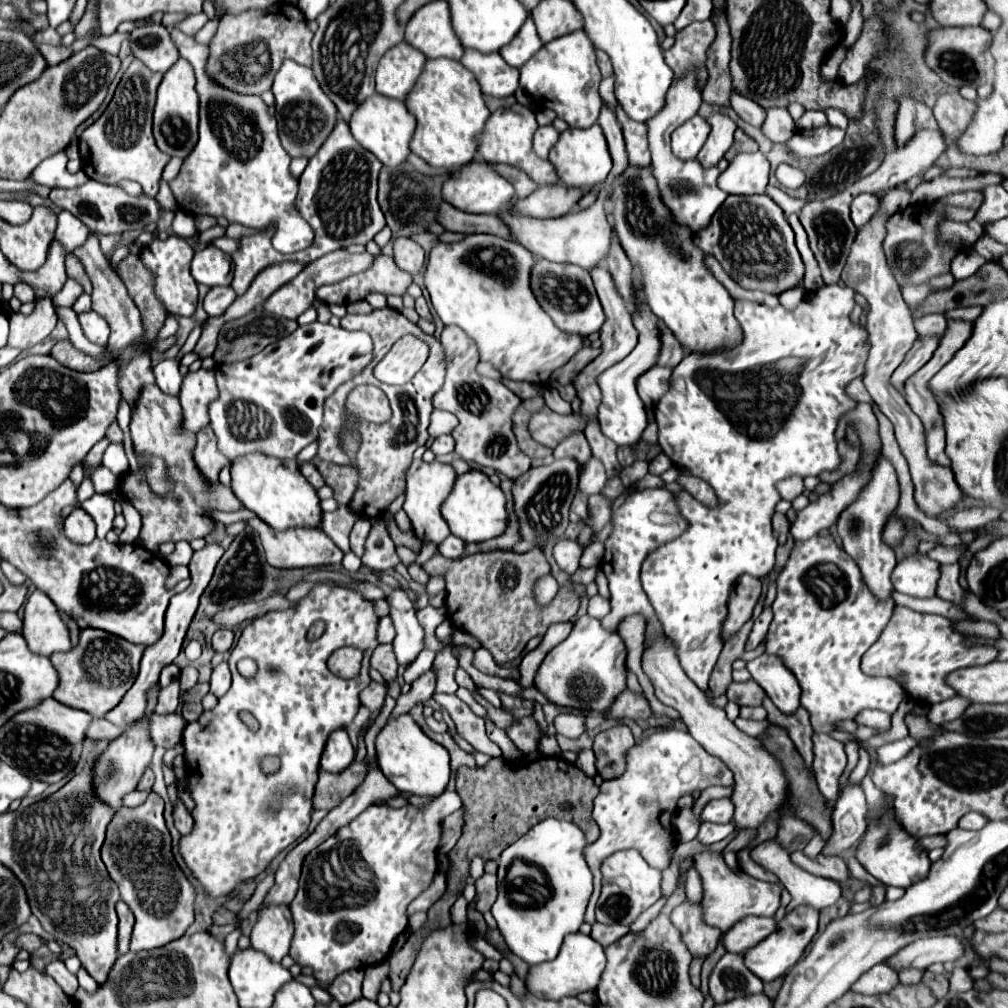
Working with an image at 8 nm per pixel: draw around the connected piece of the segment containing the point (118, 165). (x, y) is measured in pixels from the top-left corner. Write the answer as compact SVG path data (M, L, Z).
M141 60L131 62L103 116L99 116L99 120L95 120L81 132L81 166L89 178L103 184L117 184L119 180L127 178L139 182L147 196L155 196L159 192L161 172L171 160L167 154L159 152L151 134L151 112L161 78L163 74L149 72L149 68Z

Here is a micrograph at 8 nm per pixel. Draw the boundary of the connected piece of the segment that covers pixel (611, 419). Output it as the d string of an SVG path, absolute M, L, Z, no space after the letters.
M641 306L637 312L633 312L633 324L639 332L639 344L633 348L633 352L623 358L621 362L617 362L615 366L607 368L599 378L599 386L603 392L603 400L599 406L599 414L597 420L601 424L601 432L613 440L617 446L633 446L639 442L641 432L647 426L647 418L645 418L645 410L643 410L643 402L637 394L635 388L635 380L647 372L651 366L657 364L657 356L659 356L659 330L655 328L659 320L649 312L647 306Z

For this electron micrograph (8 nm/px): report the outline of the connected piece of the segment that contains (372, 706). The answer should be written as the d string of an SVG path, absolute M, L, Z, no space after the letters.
M371 682L371 684L359 694L359 700L361 700L361 704L363 704L365 708L369 708L371 712L375 712L375 710L379 710L379 708L383 706L385 694L387 694L387 688L385 688L385 686L381 686L381 684L377 684L377 682Z

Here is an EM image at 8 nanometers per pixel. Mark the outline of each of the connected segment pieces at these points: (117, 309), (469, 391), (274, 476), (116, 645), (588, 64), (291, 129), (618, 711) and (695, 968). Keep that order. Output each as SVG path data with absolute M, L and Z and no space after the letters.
M89 232L87 240L83 246L73 250L73 256L79 258L79 262L85 266L87 276L93 282L93 310L103 316L111 328L111 336L109 336L109 350L115 352L115 364L119 368L119 388L123 398L131 404L135 404L139 390L147 384L155 382L153 370L151 370L151 342L145 342L145 328L141 322L141 312L135 306L135 302L129 298L125 284L121 282L121 278L117 274L113 274L109 260L103 256L101 246L99 246L99 238Z
M445 326L439 340L447 356L447 378L443 388L433 396L433 408L453 412L459 418L459 426L453 430L455 452L465 462L493 468L507 478L517 480L531 466L531 458L519 450L517 438L511 430L511 416L521 404L519 396L515 396L503 382L477 374L477 348L461 328Z
M263 454L239 456L231 464L231 488L241 504L247 510L255 512L271 528L321 528L321 500L317 496L317 490L311 488L311 484L307 484L307 480L297 470L295 460L277 460Z
M81 630L79 644L75 648L71 648L69 652L55 652L51 656L51 662L59 672L59 686L53 692L53 698L71 708L85 710L93 718L103 718L111 708L115 708L121 702L125 692L133 686L143 650L145 646L131 644L103 630Z
M583 30L545 44L541 52L537 52L535 58L521 68L519 78L521 88L527 90L535 102L539 102L543 108L555 110L557 118L565 120L571 128L589 128L597 122L601 110L599 82L601 72L595 60L595 48Z
M285 60L281 64L271 90L275 94L279 138L281 138L283 148L293 158L295 156L313 156L335 126L335 120L337 120L335 104L325 96L325 92L321 92L321 86L315 80L311 68L301 66L293 60Z
M625 688L617 700L611 706L611 716L613 718L633 718L633 720L647 720L653 714L647 698L643 694L637 694L629 688Z
M696 957L693 959L690 965L690 969L689 969L690 979L692 984L696 988L700 988L701 985L701 969L705 959L706 957Z

